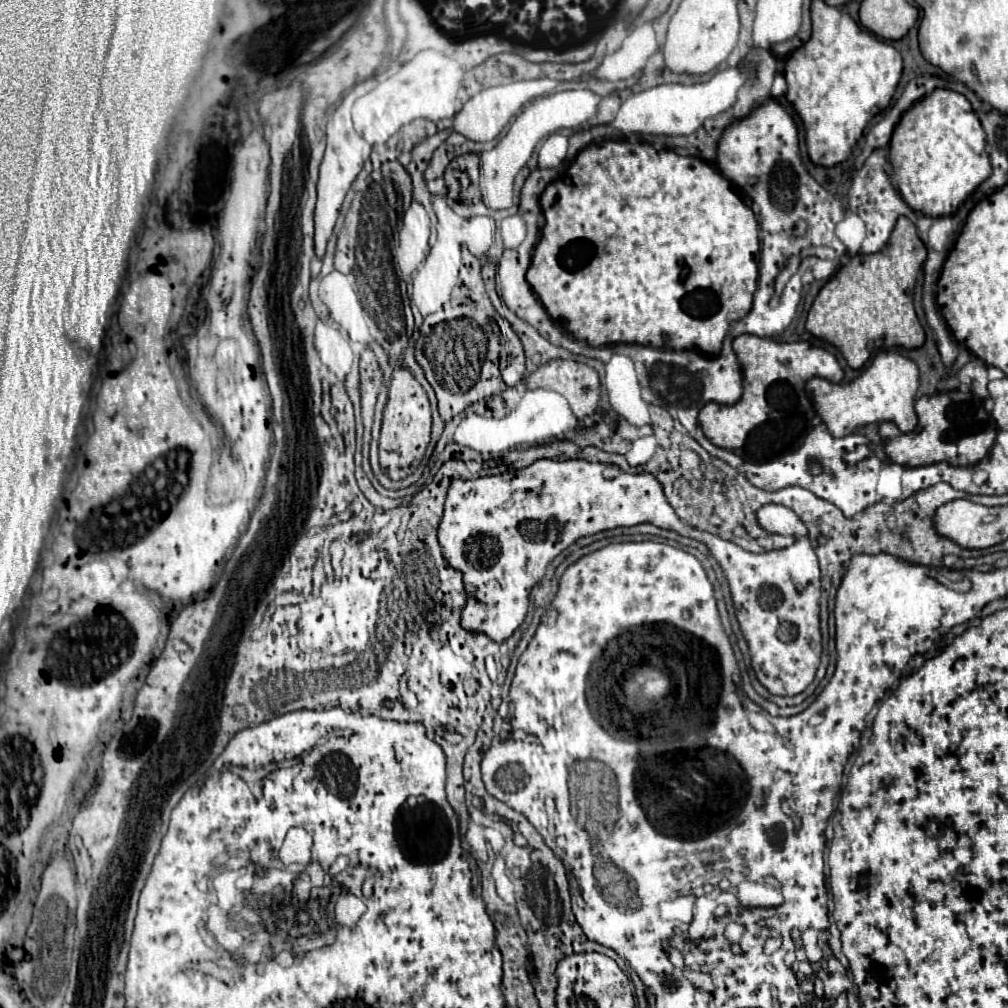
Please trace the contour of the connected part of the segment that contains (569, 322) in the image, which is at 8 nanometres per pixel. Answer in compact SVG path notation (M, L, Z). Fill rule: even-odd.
M602 141L592 143L582 149L574 163L566 169L568 181L552 181L542 197L540 205L546 217L542 227L540 243L534 249L532 265L526 273L528 283L534 293L540 297L548 315L556 321L564 321L566 329L580 341L586 341L592 347L614 345L614 343L640 343L660 349L696 349L706 355L718 355L722 339L732 321L742 319L752 309L752 295L758 283L758 261L760 261L760 243L758 243L758 221L752 211L752 201L742 191L738 191L730 181L726 181L718 171L708 163L702 163L698 157L676 155L674 151L662 149L656 151L648 143L628 143L628 141Z

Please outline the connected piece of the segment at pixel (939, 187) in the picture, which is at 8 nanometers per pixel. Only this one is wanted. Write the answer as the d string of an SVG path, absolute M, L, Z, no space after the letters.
M934 89L924 99L916 101L912 109L908 109L900 123L894 129L892 141L890 141L890 163L892 163L892 181L896 181L896 187L904 201L918 213L930 215L930 217L942 217L952 215L960 203L982 183L986 177L990 177L990 159L986 153L986 135L978 121L978 115L974 113L970 101L950 89Z

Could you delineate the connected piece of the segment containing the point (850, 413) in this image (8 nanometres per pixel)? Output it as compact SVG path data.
M894 351L878 353L872 359L870 367L850 383L830 383L826 379L814 377L806 381L806 389L808 393L812 389L812 403L816 407L816 413L822 417L834 437L846 437L870 423L892 421L904 433L914 431L918 425L918 415L914 411L918 367L914 361Z

